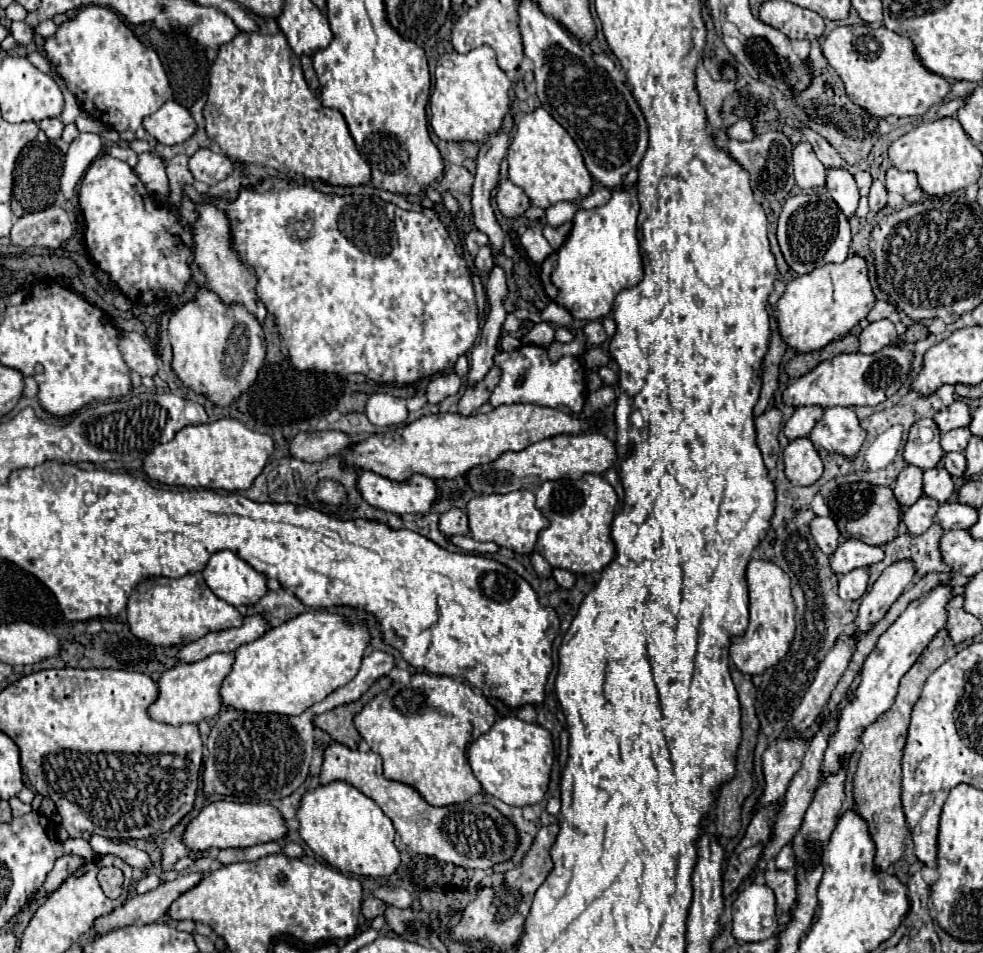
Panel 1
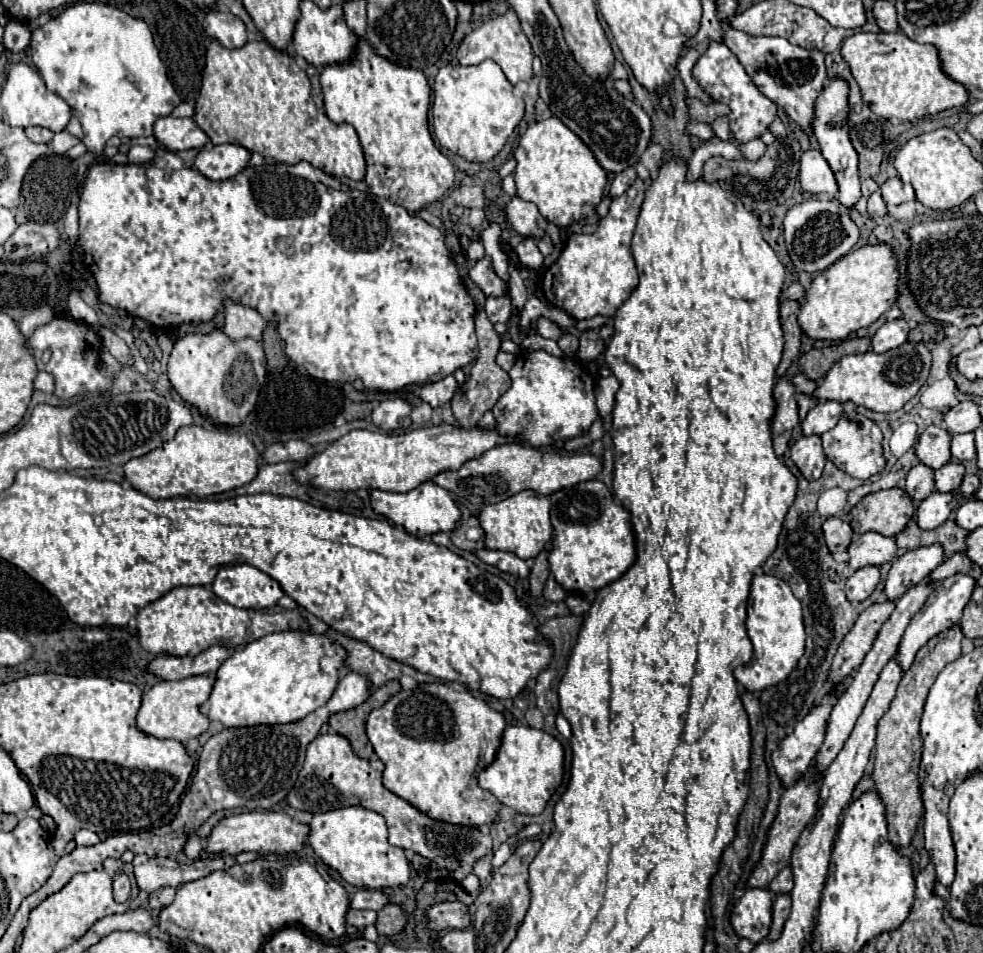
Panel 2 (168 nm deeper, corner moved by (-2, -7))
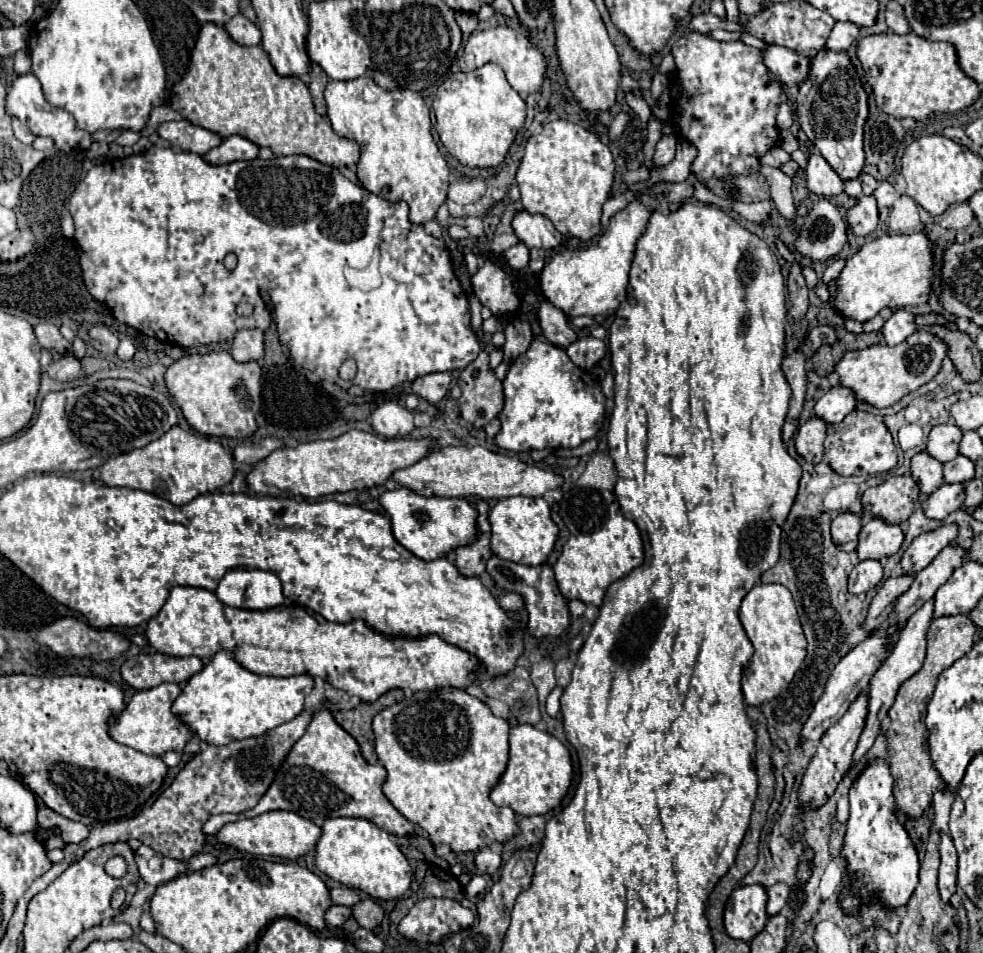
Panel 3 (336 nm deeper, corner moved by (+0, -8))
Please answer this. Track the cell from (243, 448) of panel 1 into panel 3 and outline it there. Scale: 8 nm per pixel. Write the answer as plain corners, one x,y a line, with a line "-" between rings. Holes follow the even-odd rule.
172,426
166,434
162,434
158,440
152,440
148,446
108,458
100,468
100,480
106,486
144,490
170,500
176,506
182,506
198,494
208,494
228,484
234,476
232,462
232,452
226,450
220,442
196,432
186,432
180,426

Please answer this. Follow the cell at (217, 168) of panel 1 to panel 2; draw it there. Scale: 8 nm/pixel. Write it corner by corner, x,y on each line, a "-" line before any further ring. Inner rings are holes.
214,145
196,155
196,169
210,181
226,181
238,175
250,161
250,151
240,145

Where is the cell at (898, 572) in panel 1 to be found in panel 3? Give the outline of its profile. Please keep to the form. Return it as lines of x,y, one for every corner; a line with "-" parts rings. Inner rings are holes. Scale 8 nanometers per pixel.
942,524
932,532
924,532
916,536
916,540
908,546
902,556
902,568
906,574
916,574
926,568
936,554
948,546
958,536
958,524

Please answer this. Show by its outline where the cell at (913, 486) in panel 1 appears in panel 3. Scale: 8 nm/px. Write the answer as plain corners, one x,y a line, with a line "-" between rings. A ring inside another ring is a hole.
918,452
912,458
912,478
916,480
920,492
932,494
934,490
938,490
944,484
942,466
944,464
938,462
936,458
932,458
928,452

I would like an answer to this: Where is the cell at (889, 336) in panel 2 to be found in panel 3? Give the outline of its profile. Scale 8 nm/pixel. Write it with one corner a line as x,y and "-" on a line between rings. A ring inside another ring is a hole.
900,308
892,314
892,318
884,324
882,334
884,334
884,342
888,346
896,346
900,342
904,342
910,334
914,334
918,330
916,322
914,322
914,314

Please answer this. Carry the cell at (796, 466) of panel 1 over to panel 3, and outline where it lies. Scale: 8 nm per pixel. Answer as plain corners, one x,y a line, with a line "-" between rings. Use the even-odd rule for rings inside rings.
818,416
808,418
796,434
798,454
804,456
808,462
820,462
824,456
822,444
826,438
826,430
828,430
828,424
822,418
818,418

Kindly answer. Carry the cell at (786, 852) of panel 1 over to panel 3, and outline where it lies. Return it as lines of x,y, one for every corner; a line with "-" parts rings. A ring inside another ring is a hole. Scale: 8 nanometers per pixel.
774,884
772,888
768,888
768,916
780,914
788,904
788,898
790,890
786,884

